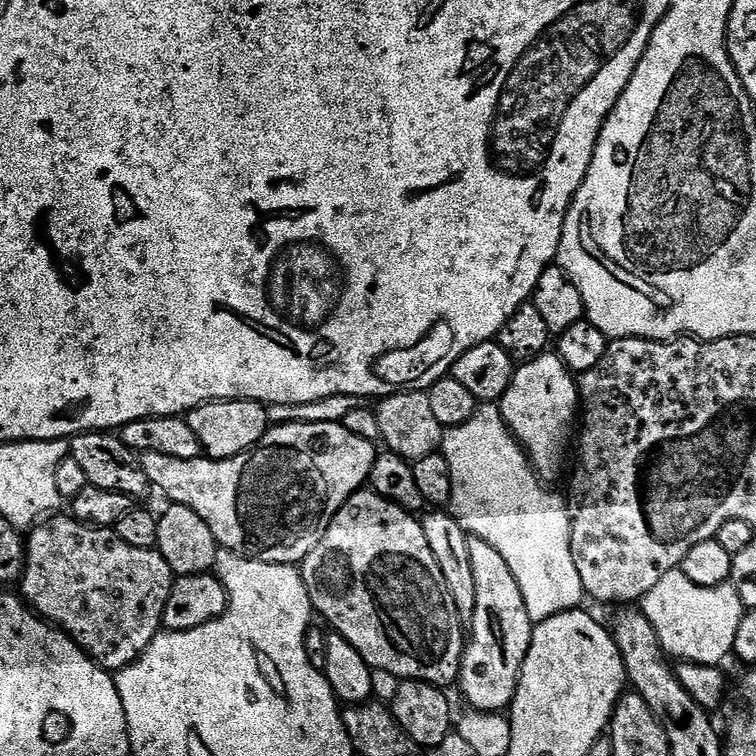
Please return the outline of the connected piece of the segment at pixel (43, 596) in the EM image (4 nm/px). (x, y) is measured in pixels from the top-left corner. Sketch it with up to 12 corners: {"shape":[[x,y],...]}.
{"shape":[[71,514],[27,533],[23,599],[115,674],[172,567]]}

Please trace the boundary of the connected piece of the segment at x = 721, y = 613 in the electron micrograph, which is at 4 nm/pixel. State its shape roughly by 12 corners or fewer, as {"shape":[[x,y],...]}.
{"shape":[[679,570],[644,595],[669,657],[717,666],[746,611]]}

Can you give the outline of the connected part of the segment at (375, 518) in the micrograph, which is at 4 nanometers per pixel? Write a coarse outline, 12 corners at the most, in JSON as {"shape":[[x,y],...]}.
{"shape":[[413,513],[334,514],[315,615],[399,680],[455,685],[466,624]]}

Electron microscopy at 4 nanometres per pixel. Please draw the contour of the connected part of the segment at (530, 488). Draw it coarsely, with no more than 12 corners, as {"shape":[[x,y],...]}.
{"shape":[[502,418],[447,429],[450,511],[533,622],[586,600],[572,520]]}

